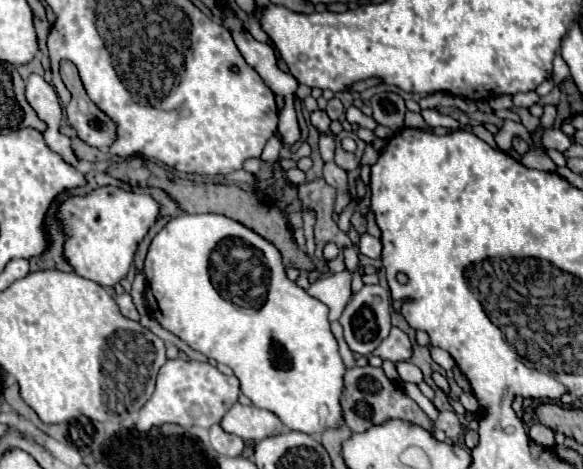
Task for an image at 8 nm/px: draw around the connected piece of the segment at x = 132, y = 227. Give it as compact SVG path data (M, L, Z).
M98 188L88 196L72 196L60 206L64 220L64 232L68 240L64 244L66 260L84 278L90 278L104 288L116 286L134 260L138 242L146 236L148 228L158 218L158 202L148 194L124 192L120 188Z

